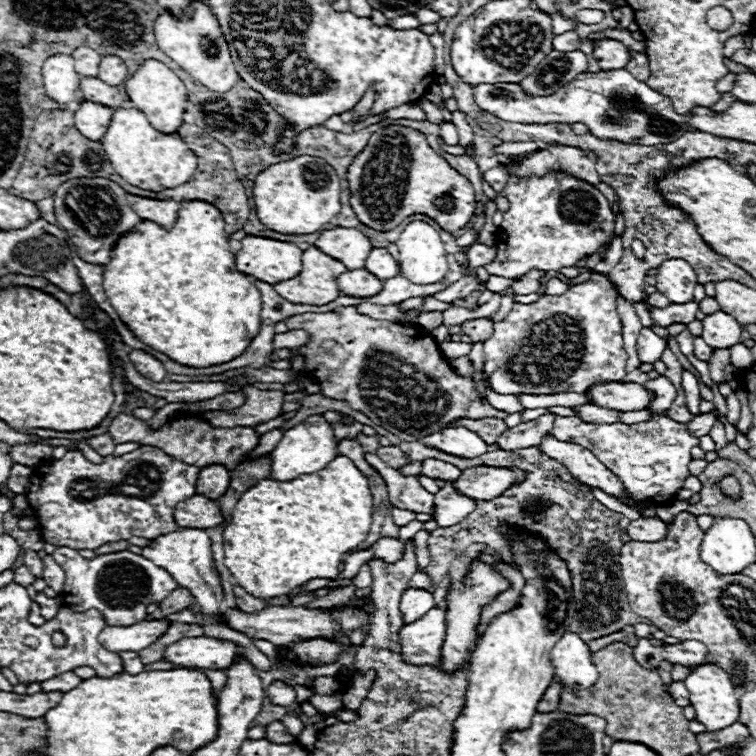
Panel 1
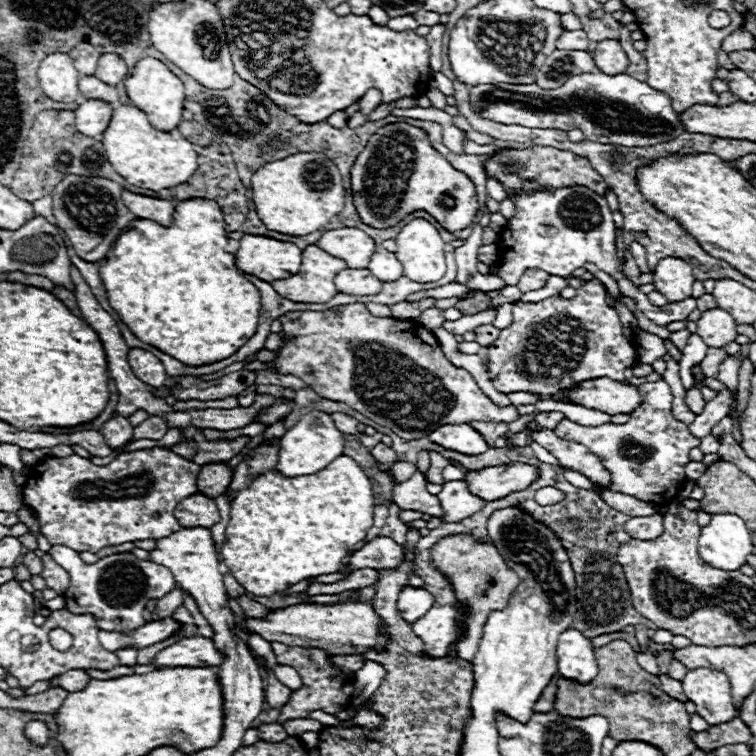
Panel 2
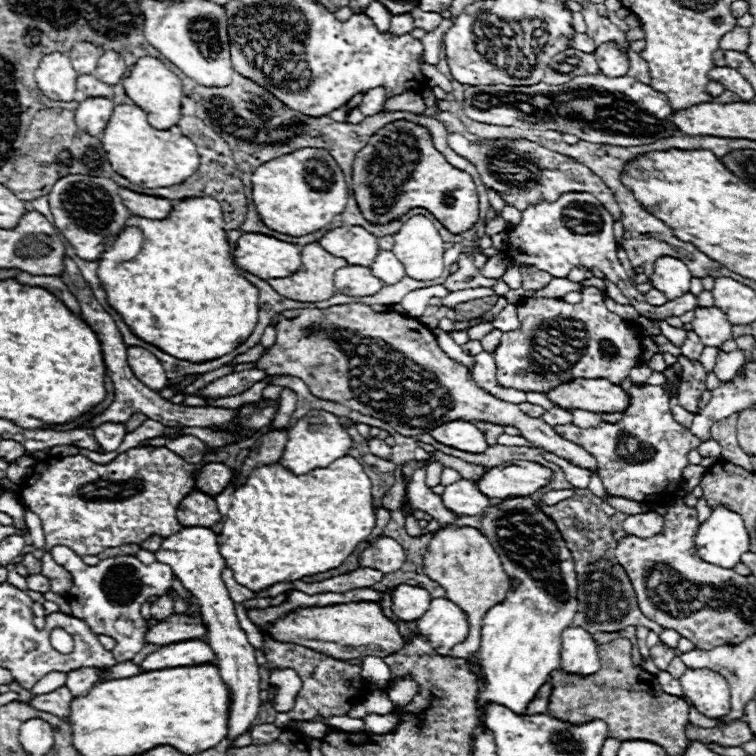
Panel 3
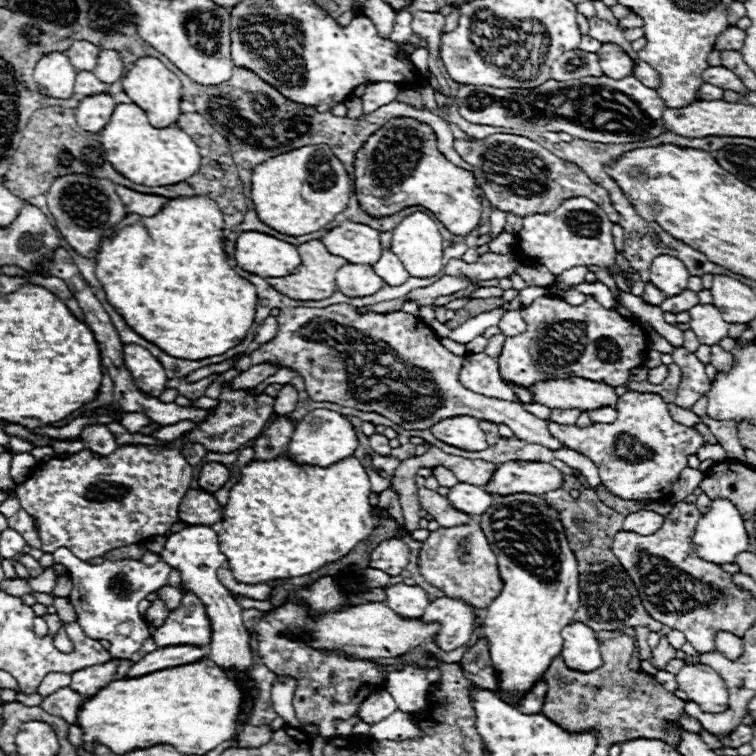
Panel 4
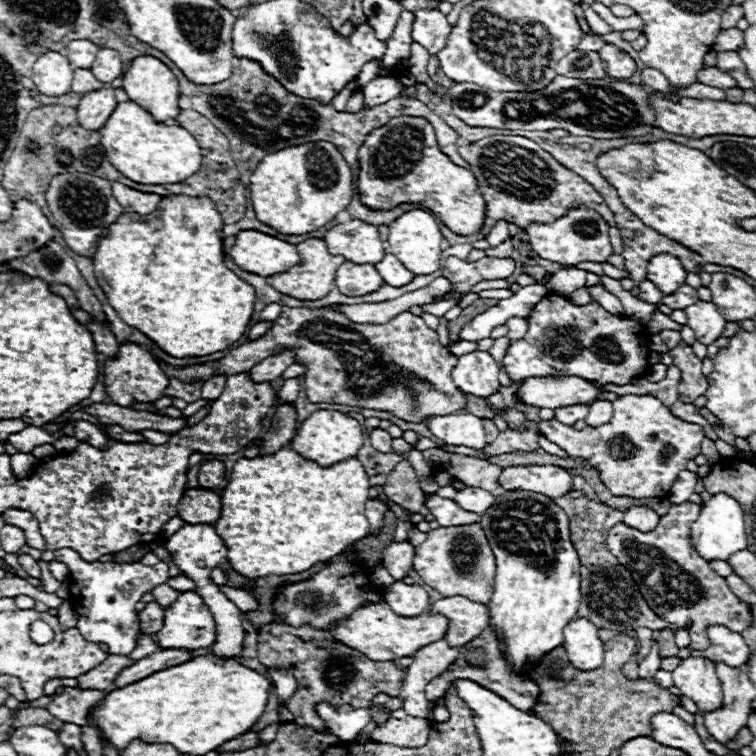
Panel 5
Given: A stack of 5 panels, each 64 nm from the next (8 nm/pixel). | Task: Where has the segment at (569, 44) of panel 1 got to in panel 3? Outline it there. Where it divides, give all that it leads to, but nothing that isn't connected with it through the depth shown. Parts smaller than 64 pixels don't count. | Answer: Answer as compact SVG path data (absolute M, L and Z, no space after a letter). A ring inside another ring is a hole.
M576 32L574 38L570 40L570 46L568 48L576 48L576 50L582 50L582 52L594 52L596 50L596 44L594 44L594 40L590 36Z

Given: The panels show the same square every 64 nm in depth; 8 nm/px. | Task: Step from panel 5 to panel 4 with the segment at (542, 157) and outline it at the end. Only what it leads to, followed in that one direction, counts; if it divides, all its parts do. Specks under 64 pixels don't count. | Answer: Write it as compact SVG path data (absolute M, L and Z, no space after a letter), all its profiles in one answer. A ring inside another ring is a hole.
M494 134L486 140L454 140L456 152L474 168L476 182L480 190L486 194L492 206L498 206L504 212L514 212L518 216L528 216L536 212L550 212L556 210L558 204L564 198L572 196L588 196L590 200L596 200L598 206L610 216L610 220L616 224L620 214L614 210L608 192L586 178L578 166L554 156L550 150L542 148L538 142L524 138L524 136L512 136L512 134Z

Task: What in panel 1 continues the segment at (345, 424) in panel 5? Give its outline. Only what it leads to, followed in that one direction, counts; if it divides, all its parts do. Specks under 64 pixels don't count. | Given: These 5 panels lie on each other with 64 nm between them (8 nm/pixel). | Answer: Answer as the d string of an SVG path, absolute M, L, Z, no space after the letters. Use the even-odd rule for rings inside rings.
M310 416L302 424L286 430L282 440L270 452L270 458L272 458L270 478L276 478L278 482L288 482L302 474L314 474L314 472L326 468L326 464L334 456L336 456L336 440L334 440L332 426L322 416Z

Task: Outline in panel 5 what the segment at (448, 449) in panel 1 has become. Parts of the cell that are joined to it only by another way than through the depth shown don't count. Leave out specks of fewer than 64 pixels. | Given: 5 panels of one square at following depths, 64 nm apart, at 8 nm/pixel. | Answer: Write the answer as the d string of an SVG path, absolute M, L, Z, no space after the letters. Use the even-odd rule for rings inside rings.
M474 414L436 416L426 426L436 438L452 446L466 446L466 448L482 450L488 444L486 432L482 426L482 418Z

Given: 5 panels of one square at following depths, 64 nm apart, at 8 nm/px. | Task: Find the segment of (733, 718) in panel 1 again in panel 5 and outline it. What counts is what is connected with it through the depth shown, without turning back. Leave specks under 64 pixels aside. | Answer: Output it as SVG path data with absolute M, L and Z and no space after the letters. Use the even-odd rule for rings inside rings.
M686 658L672 672L674 686L694 700L702 712L712 712L722 706L722 684L708 658Z

